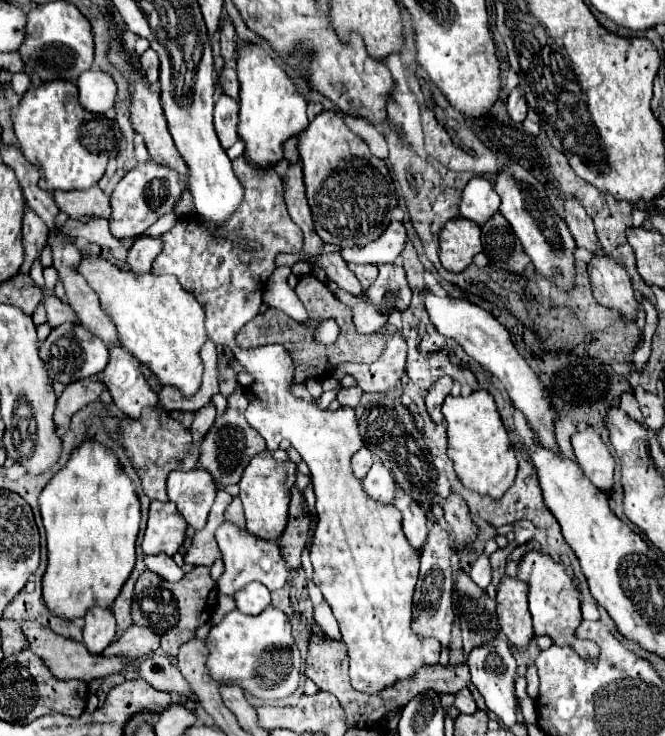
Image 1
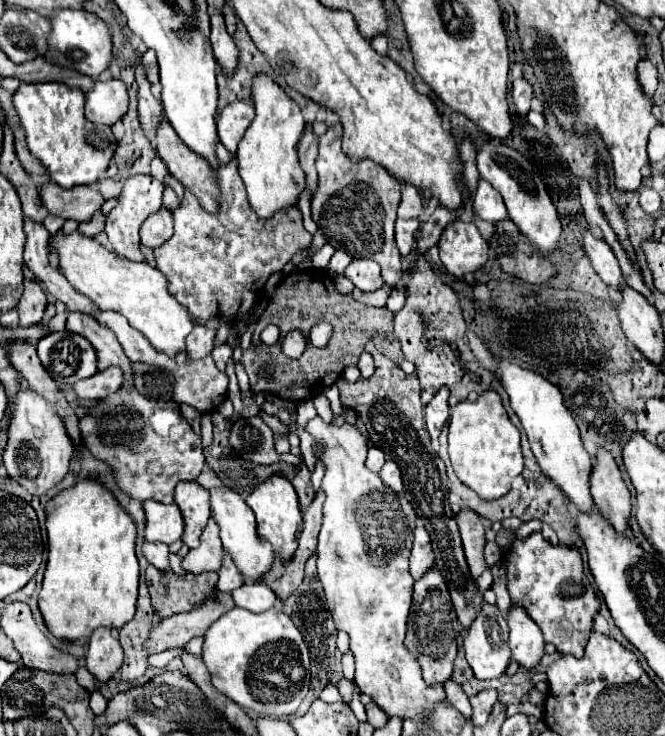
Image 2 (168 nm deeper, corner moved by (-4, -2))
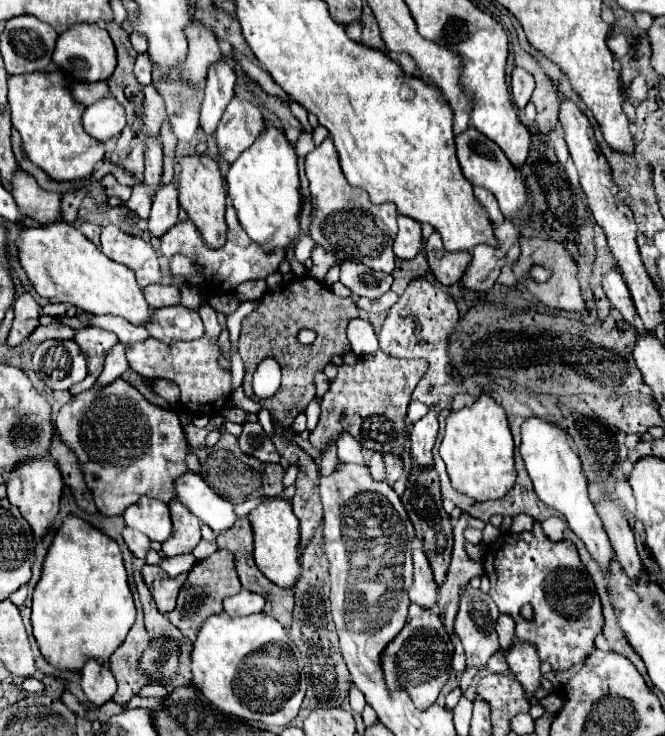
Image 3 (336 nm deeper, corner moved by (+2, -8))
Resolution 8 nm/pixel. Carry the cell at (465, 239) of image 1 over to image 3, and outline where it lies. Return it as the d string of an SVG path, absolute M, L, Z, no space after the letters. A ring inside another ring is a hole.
M434 231L428 237L426 243L426 255L428 255L428 265L436 279L442 285L454 285L462 281L472 255L468 251L446 251L442 245L442 237L438 231Z

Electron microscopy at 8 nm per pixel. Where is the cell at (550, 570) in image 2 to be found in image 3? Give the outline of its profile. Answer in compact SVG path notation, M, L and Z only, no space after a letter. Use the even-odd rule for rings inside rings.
M534 523L532 531L524 533L506 533L500 535L486 551L484 557L484 569L490 579L490 597L500 609L500 613L508 613L516 621L516 637L520 641L530 641L536 645L538 655L542 661L548 661L554 671L558 669L570 669L572 665L582 665L584 659L594 649L594 637L602 631L604 617L600 599L596 595L594 583L580 563L580 557L576 553L576 547L570 541L554 543L550 541L538 523ZM524 603L530 603L534 607L534 619L526 621L520 617L520 607Z

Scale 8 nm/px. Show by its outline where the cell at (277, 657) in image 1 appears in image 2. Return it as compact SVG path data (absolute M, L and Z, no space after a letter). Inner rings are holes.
M244 583L232 591L232 597L238 607L224 613L204 635L202 659L212 675L212 685L248 713L262 717L294 715L310 689L310 657L302 633L276 605L278 597L270 587Z

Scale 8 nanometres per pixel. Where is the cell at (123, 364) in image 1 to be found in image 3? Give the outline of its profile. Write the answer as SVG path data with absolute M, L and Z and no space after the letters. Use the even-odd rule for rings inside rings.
M84 327L84 329L76 329L74 341L80 345L82 353L84 353L84 357L88 361L86 379L72 385L72 389L70 389L72 395L78 395L80 391L86 391L96 383L98 375L102 373L104 359L108 355L108 351L118 343L118 337L114 333L108 333L108 331L96 329L96 327Z

